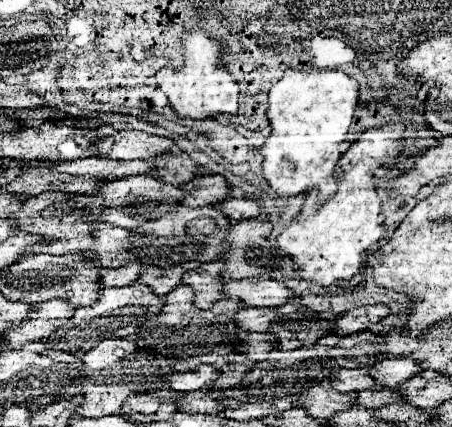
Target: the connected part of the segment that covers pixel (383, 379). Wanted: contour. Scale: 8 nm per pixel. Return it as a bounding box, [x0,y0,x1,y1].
[368,357,420,389]

